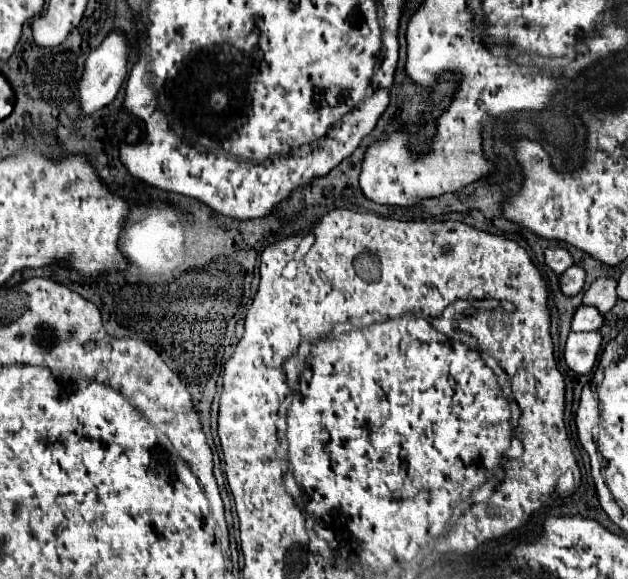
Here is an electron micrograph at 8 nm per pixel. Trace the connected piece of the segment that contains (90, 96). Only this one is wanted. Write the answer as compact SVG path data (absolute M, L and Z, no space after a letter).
M113 30L103 42L101 46L97 46L95 50L89 52L83 74L79 78L79 118L91 116L95 110L107 106L119 92L125 76L127 76L127 54L129 54L129 44L125 40L125 36L121 36L119 30Z

